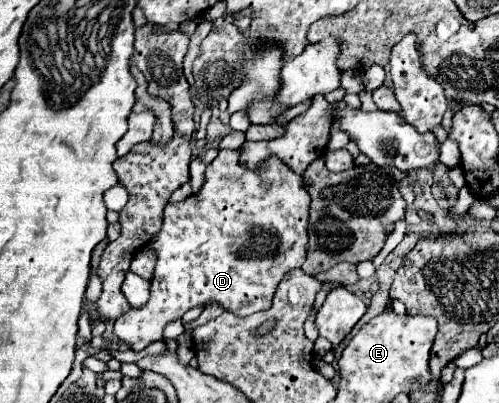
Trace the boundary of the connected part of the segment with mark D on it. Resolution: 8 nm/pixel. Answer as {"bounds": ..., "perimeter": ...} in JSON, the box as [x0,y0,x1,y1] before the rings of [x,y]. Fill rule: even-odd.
{"bounds":[114,148,310,350],"perimeter":[[[240,148],[220,150],[206,168],[206,182],[200,192],[176,204],[166,202],[162,228],[150,242],[150,248],[158,256],[154,278],[150,280],[150,298],[142,308],[130,308],[114,322],[114,336],[132,350],[142,350],[152,340],[160,340],[166,324],[180,320],[184,312],[194,306],[220,304],[236,316],[250,316],[266,310],[272,304],[272,296],[282,282],[282,276],[304,264],[310,194],[306,192],[302,176],[286,168],[278,156],[270,156],[254,170],[248,170],[240,164],[240,154]]]}

